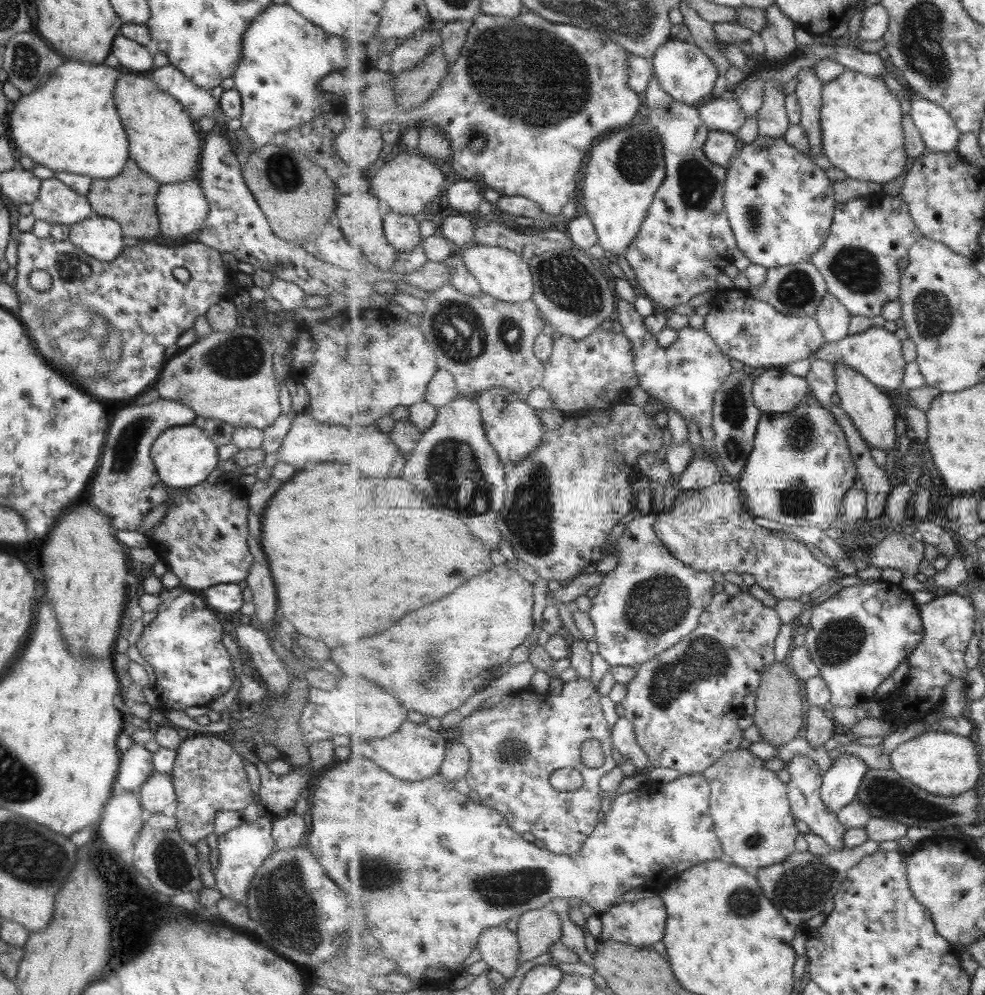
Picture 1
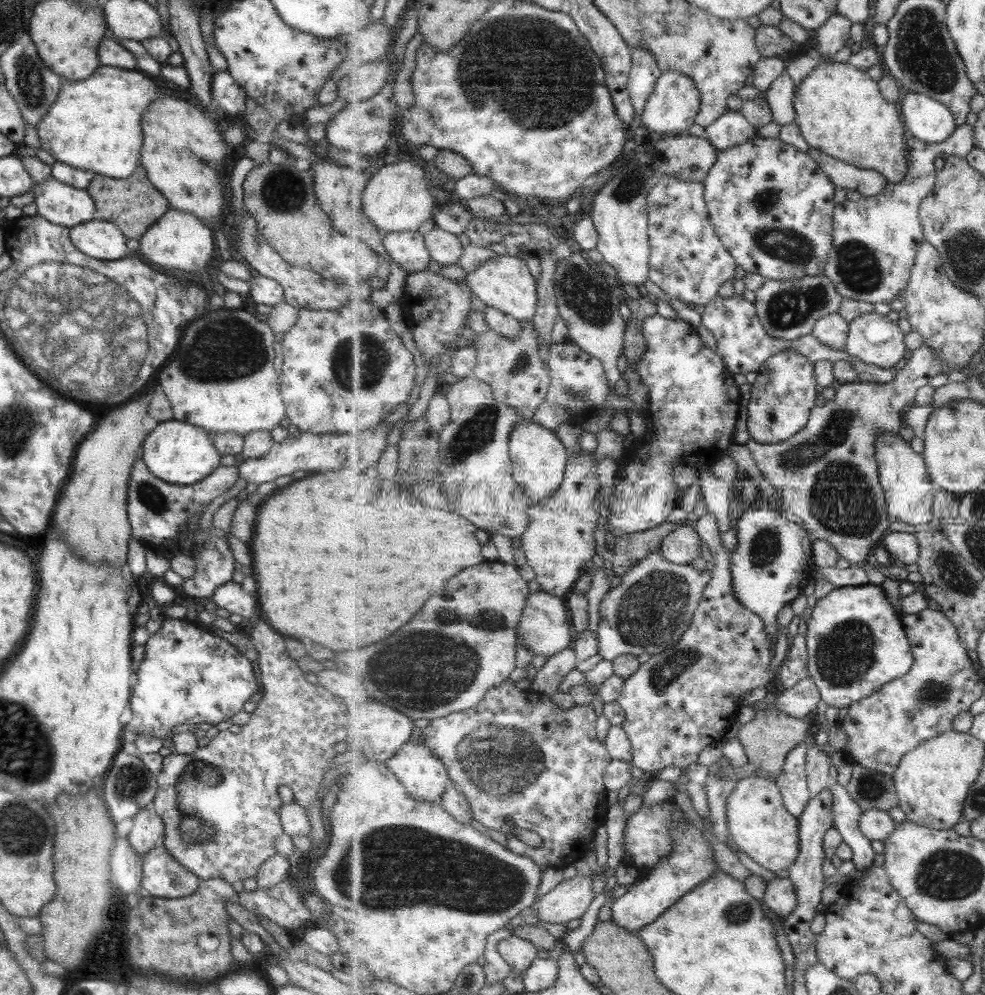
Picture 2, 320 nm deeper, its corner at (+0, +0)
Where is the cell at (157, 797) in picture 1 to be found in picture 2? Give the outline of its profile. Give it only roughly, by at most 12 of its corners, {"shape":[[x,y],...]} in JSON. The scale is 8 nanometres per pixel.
{"shape":[[148,805],[132,818],[126,835],[141,858],[160,844],[163,823]]}

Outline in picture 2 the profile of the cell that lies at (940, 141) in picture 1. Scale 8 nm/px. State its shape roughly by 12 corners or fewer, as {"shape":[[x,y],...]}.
{"shape":[[908,92],[900,112],[908,134],[945,142],[958,127],[952,110]]}

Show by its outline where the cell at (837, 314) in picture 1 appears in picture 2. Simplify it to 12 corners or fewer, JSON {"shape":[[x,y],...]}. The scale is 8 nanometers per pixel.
{"shape":[[838,312],[820,318],[812,332],[846,350],[850,322]]}

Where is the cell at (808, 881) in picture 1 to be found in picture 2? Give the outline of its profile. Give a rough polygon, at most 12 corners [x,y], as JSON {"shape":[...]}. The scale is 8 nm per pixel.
{"shape":[[791,878],[769,881],[762,902],[783,918],[799,908]]}

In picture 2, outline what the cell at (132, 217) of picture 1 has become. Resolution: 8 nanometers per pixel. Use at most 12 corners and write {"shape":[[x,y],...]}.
{"shape":[[137,166],[127,180],[94,174],[94,219],[138,240],[170,208]]}

